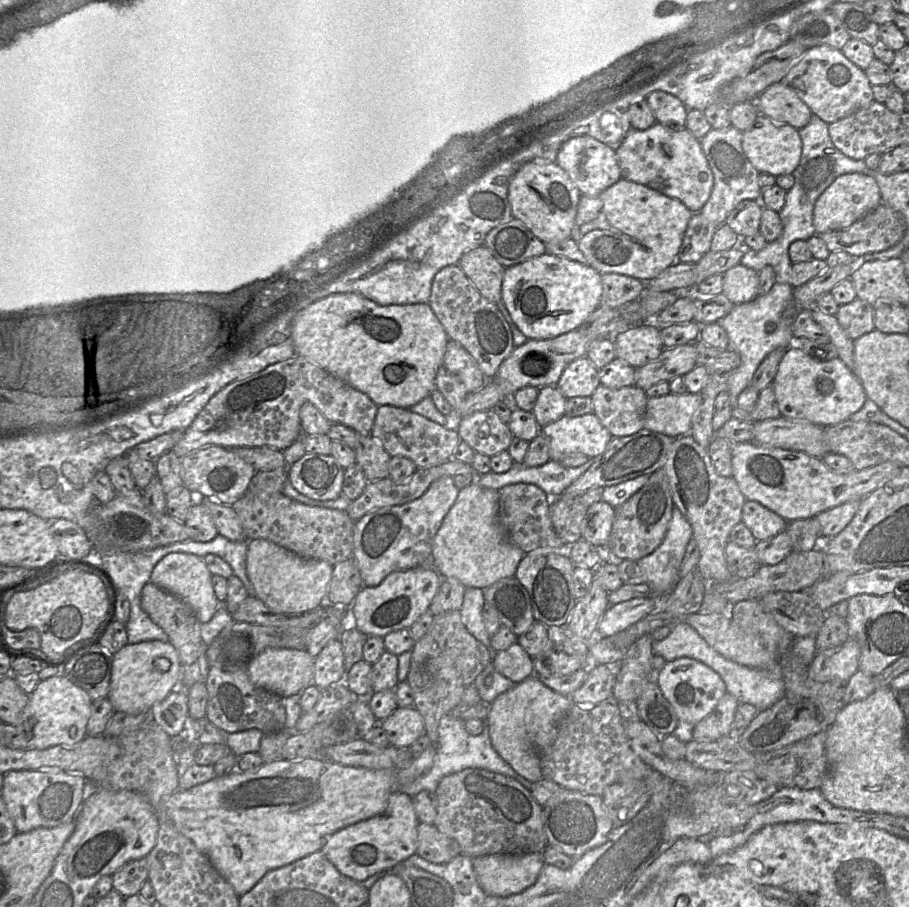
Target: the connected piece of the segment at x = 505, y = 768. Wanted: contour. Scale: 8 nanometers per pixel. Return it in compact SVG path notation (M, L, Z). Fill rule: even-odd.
M451 713L442 716L438 724L438 743L432 767L410 783L399 785L397 789L405 792L410 797L415 796L423 790L435 793L443 777L466 768L482 768L503 774L514 778L530 791L531 782L516 772L493 748L490 741L489 725L486 720L484 720L482 732L477 736L473 736L466 731L465 721L454 717Z

